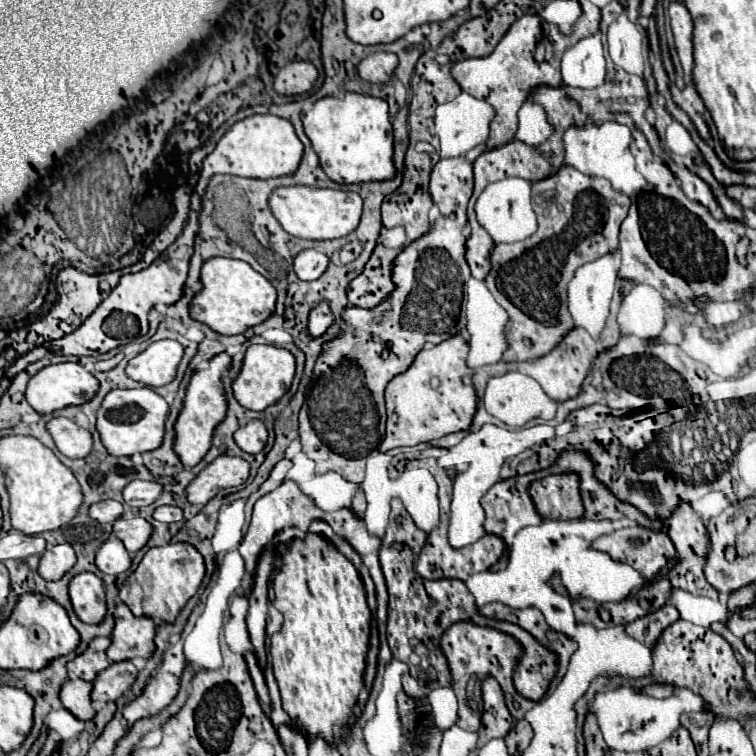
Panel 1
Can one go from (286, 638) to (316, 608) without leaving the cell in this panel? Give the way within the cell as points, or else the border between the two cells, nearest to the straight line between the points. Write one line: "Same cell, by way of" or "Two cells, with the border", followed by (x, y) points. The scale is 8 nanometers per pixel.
Same cell, by way of (300, 628)

